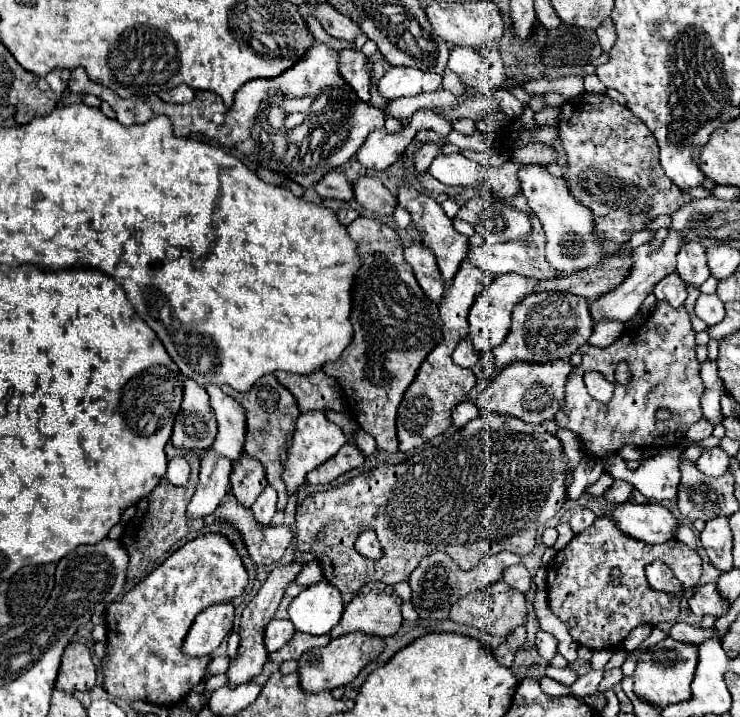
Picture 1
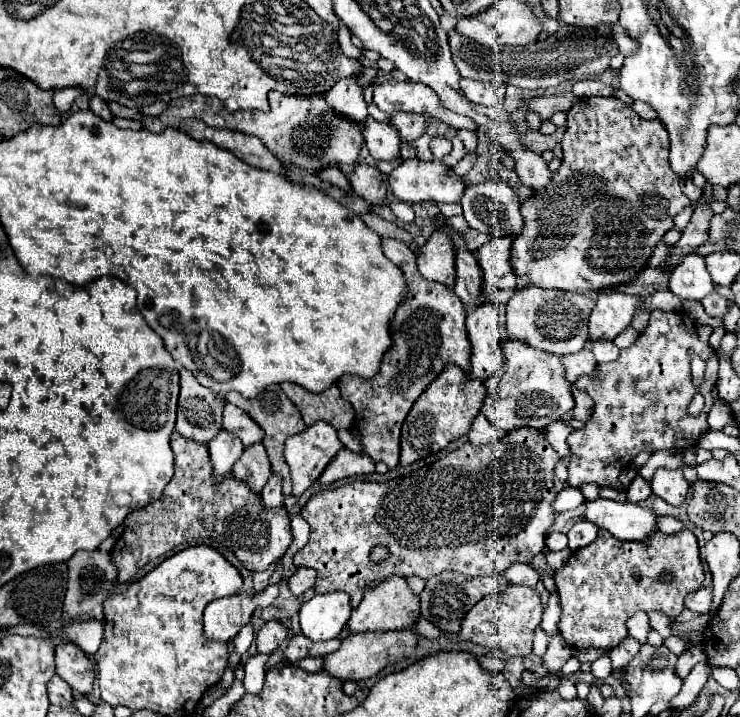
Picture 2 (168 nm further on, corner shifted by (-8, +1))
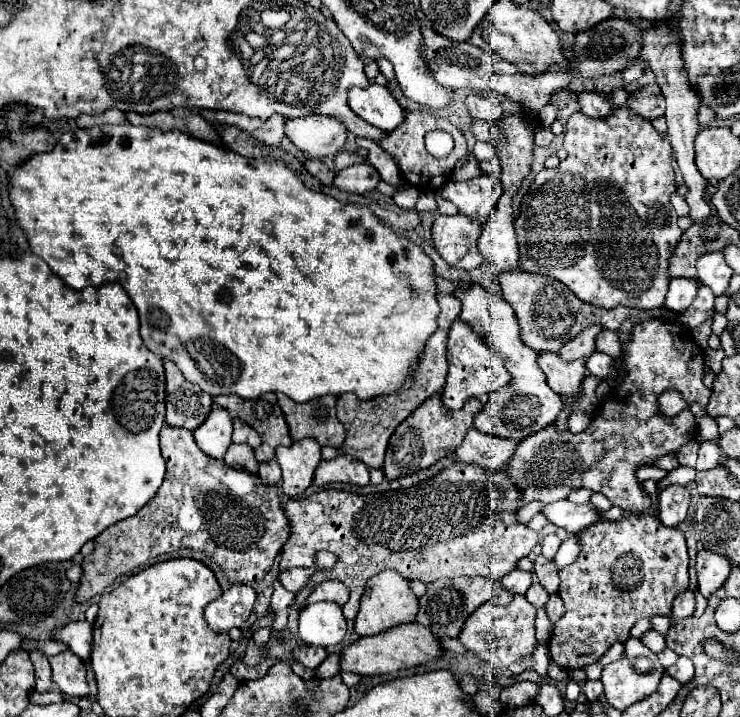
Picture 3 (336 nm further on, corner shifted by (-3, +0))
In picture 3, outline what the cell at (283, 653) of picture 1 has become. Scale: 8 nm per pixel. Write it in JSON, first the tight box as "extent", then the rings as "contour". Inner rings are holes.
{"extent":[293,645,327,669],"contour":[[[301,645],[293,649],[293,659],[299,661],[301,665],[315,669],[323,659],[327,657],[327,651],[323,647],[313,647],[313,645]]]}

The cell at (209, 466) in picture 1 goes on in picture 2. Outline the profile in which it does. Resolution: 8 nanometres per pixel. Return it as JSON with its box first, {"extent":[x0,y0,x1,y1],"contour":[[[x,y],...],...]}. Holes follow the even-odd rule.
{"extent":[208,430,244,480],"contour":[[[220,430],[220,436],[216,436],[212,442],[208,442],[208,450],[210,450],[214,474],[218,480],[222,480],[224,476],[228,476],[232,472],[232,466],[242,456],[244,446],[242,446],[240,438],[236,438],[232,432]]]}

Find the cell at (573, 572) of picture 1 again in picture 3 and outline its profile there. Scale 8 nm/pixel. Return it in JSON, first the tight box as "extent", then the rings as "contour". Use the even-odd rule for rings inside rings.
{"extent":[549,515,689,669],"contour":[[[627,515],[621,521],[599,523],[599,527],[589,527],[579,533],[581,553],[575,563],[559,571],[561,585],[559,597],[565,603],[563,617],[555,623],[549,639],[551,659],[565,669],[581,669],[603,657],[603,653],[615,643],[629,637],[629,629],[637,619],[651,615],[671,615],[673,599],[689,589],[689,557],[685,535],[677,529],[665,527],[653,515]]]}

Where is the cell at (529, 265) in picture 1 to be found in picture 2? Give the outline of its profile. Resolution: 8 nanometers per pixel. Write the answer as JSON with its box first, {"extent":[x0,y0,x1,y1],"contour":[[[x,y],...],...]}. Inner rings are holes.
{"extent":[512,96,692,294],"contour":[[[600,96],[584,98],[576,106],[572,106],[570,112],[568,112],[568,124],[566,124],[566,132],[564,132],[564,138],[562,138],[562,150],[564,150],[562,166],[558,168],[558,172],[554,172],[552,182],[548,186],[544,186],[544,190],[536,190],[520,206],[520,210],[524,214],[524,230],[514,240],[514,246],[512,246],[512,266],[514,266],[516,276],[528,278],[528,282],[538,286],[538,288],[580,292],[580,294],[584,294],[586,290],[588,292],[602,292],[602,290],[608,290],[612,286],[620,286],[620,284],[628,284],[628,282],[636,280],[638,272],[642,272],[648,266],[656,244],[662,240],[662,236],[668,230],[674,228],[674,216],[682,208],[692,204],[680,190],[680,176],[676,176],[676,172],[670,170],[670,166],[668,166],[668,150],[670,150],[670,146],[668,146],[668,132],[664,130],[664,124],[660,120],[644,120],[644,118],[640,118],[632,110],[632,106],[624,104],[622,100],[618,100],[614,96],[612,98],[600,98]]]}

